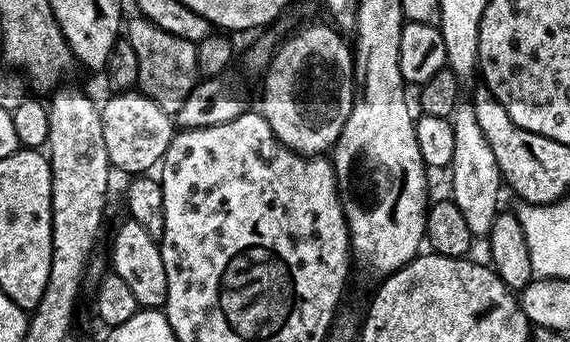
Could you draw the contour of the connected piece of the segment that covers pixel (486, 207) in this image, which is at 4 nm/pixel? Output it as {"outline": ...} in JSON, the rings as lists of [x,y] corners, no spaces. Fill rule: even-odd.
{"outline":[[[459,102],[452,113],[451,122],[455,129],[455,157],[451,157],[447,171],[449,187],[453,190],[451,198],[455,205],[459,205],[471,233],[475,237],[485,237],[499,213],[497,202],[503,192],[501,170],[499,165],[495,165],[495,153],[491,153],[491,145],[487,145],[487,137],[483,137],[479,121],[475,121],[472,102]]]}

